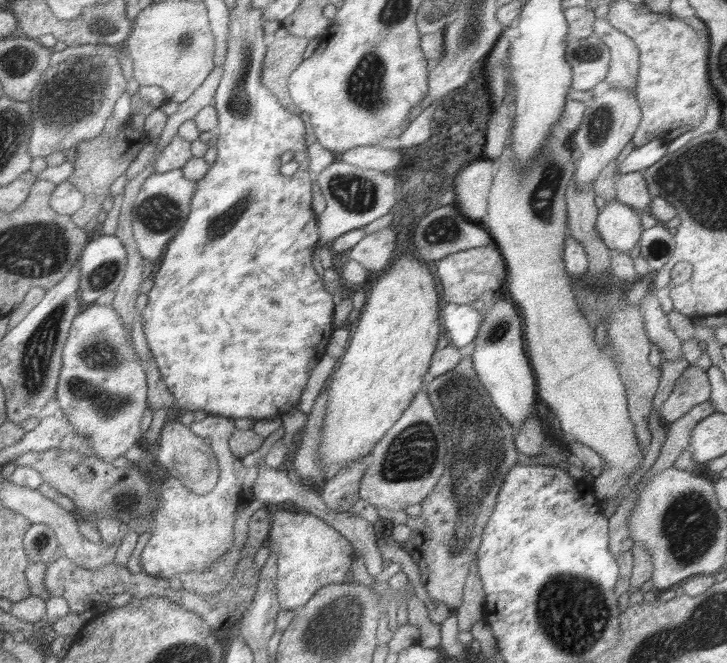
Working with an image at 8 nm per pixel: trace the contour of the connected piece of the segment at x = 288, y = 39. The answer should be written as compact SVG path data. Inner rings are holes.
M283 26L275 32L275 36L267 42L265 48L265 58L261 64L261 84L265 84L265 88L279 100L279 104L299 116L305 124L307 124L307 116L303 116L297 106L291 102L289 98L289 76L295 72L295 68L303 62L303 52L307 46L307 38L299 38L299 36L291 36L283 30Z

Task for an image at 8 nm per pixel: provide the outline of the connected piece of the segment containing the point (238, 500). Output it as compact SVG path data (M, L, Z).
M207 414L203 420L193 422L189 430L195 436L209 440L209 450L217 462L219 478L213 490L203 496L195 494L193 486L187 484L183 478L173 478L171 474L163 478L157 496L161 498L161 506L157 512L153 512L155 532L149 534L151 538L141 552L141 568L149 576L165 580L173 580L177 574L187 570L207 570L215 564L217 558L229 552L235 540L235 518L247 506L247 502L253 500L253 482L259 478L255 466L251 466L249 470L243 468L241 460L229 452L229 436L235 430L235 422L231 418Z

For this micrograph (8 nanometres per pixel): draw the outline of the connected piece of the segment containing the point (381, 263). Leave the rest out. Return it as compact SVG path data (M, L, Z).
M391 228L363 236L351 250L349 260L363 264L369 272L385 272L391 266L395 250L395 234Z

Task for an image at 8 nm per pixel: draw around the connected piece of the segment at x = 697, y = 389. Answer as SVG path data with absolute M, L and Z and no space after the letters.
M693 366L685 368L685 372L675 380L675 386L667 396L667 400L661 404L659 410L661 422L671 424L683 418L683 414L687 414L693 406L709 400L709 394L711 394L711 386L707 372Z

